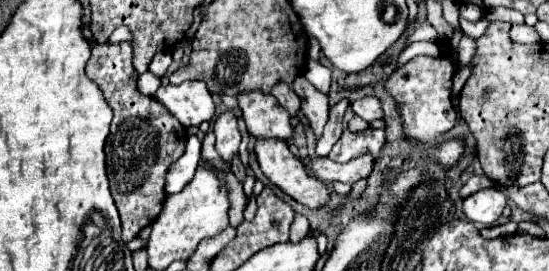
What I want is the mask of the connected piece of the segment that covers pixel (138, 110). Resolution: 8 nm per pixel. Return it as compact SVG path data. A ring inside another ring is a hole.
M130 42L96 44L86 70L88 78L102 88L106 102L114 110L104 152L110 192L122 220L122 240L128 242L162 212L166 202L166 172L184 154L188 132L156 98L142 96L136 90L138 72L132 66Z

